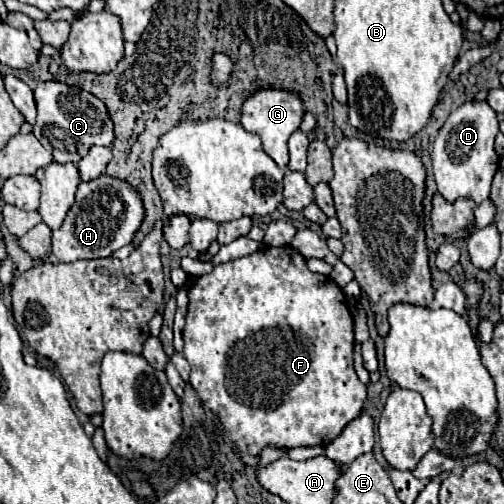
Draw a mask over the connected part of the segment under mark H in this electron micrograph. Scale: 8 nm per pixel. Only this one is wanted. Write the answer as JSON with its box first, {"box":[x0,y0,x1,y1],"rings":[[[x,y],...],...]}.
{"box":[53,176,143,262],"rings":[[[99,176],[91,182],[81,182],[77,188],[75,204],[67,212],[67,218],[59,230],[53,232],[53,254],[59,262],[77,262],[91,258],[105,258],[125,244],[131,244],[139,222],[143,220],[143,204],[127,182]]]}

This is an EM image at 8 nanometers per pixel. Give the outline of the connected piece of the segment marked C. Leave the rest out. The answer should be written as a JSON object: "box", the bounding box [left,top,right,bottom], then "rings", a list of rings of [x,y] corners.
{"box":[33,82,113,164],"rings":[[[39,82],[35,88],[35,102],[37,122],[33,126],[33,134],[45,148],[49,142],[53,150],[59,150],[59,158],[53,158],[55,162],[77,164],[91,150],[91,146],[113,144],[113,122],[107,106],[97,96],[63,82]]]}

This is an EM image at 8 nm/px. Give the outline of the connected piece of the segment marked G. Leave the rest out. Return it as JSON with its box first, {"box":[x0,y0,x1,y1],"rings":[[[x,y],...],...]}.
{"box":[241,88,305,170],"rings":[[[261,88],[245,98],[241,104],[241,126],[247,132],[255,132],[263,140],[263,150],[277,162],[281,170],[287,170],[287,138],[299,128],[305,114],[303,100],[297,92]]]}

